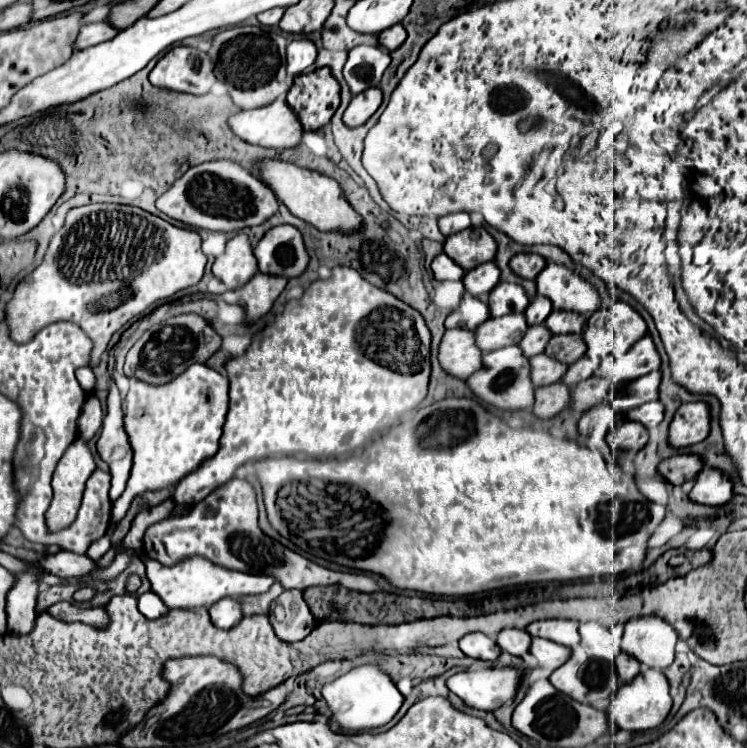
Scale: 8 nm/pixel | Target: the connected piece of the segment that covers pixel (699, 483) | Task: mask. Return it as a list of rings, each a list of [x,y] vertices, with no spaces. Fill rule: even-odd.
[[[703,467],[695,479],[693,489],[689,491],[689,499],[699,505],[719,507],[731,499],[731,483],[719,469]]]

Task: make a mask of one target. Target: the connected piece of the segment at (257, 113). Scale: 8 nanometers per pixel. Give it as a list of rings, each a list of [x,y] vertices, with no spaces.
[[[283,99],[233,115],[229,127],[243,141],[273,149],[293,149],[303,137],[303,127],[297,115]]]

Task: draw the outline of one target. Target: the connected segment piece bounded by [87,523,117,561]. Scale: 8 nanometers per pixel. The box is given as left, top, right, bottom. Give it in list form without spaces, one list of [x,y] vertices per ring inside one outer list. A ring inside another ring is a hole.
[[[111,523],[107,533],[101,539],[97,539],[95,543],[91,543],[91,547],[87,549],[87,557],[93,557],[93,561],[99,561],[109,551],[111,548],[111,535],[116,526],[116,523]]]

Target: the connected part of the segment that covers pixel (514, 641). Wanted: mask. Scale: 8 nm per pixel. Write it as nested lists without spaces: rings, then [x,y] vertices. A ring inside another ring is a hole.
[[[503,629],[497,637],[497,643],[503,651],[517,655],[517,657],[523,657],[529,651],[531,635],[523,629]]]

